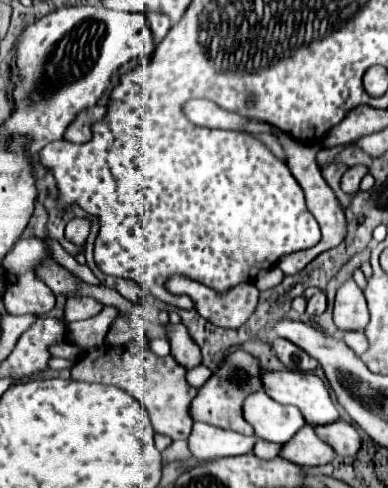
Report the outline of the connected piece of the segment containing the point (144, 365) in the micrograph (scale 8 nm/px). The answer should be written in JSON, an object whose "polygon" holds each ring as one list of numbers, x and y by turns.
{"polygon":[[144,341,142,347,128,343,122,347,104,345,100,349,92,349,86,353,86,357,74,363,70,375,74,381,102,383,102,385,114,385,118,389,124,389,126,393,136,397,142,403,142,407,148,411,156,433,168,435,172,439,188,439,194,423,190,417,190,403,196,397,198,389,194,389,186,381,186,369,180,363,176,363,172,355,166,357,152,355,148,341]]}

